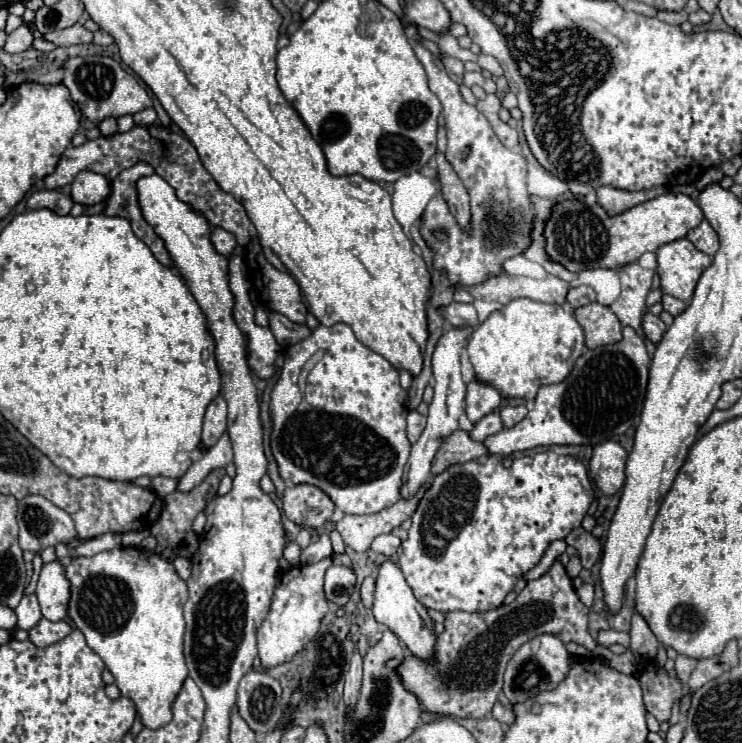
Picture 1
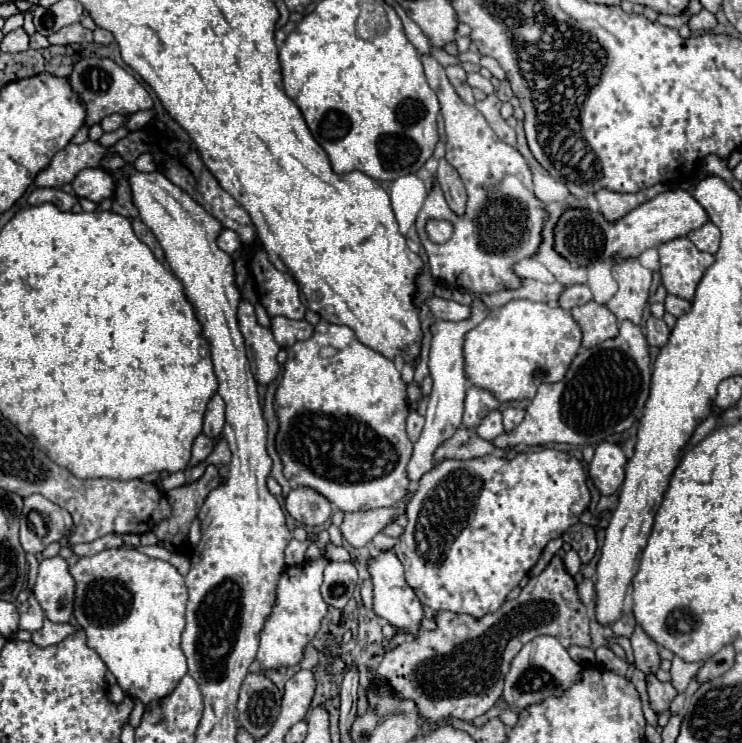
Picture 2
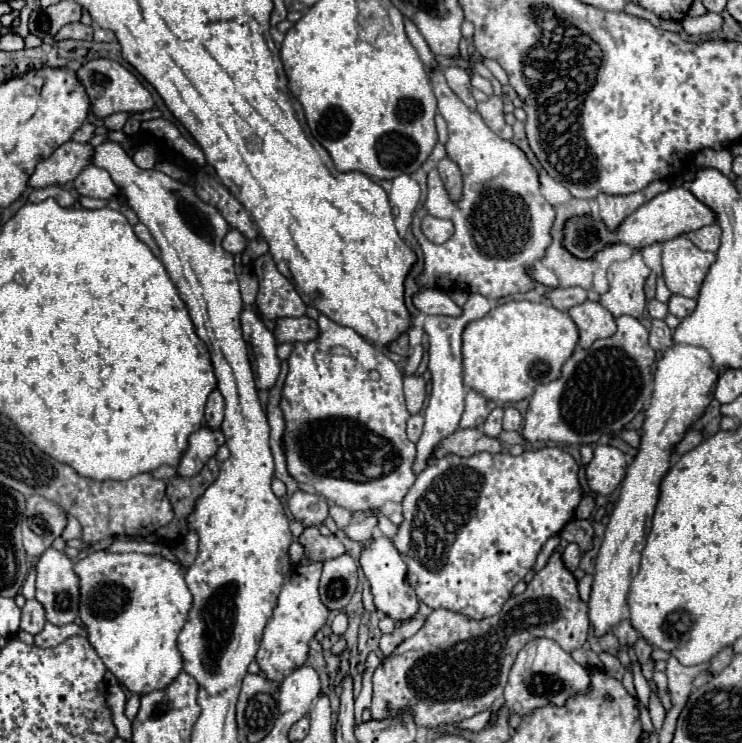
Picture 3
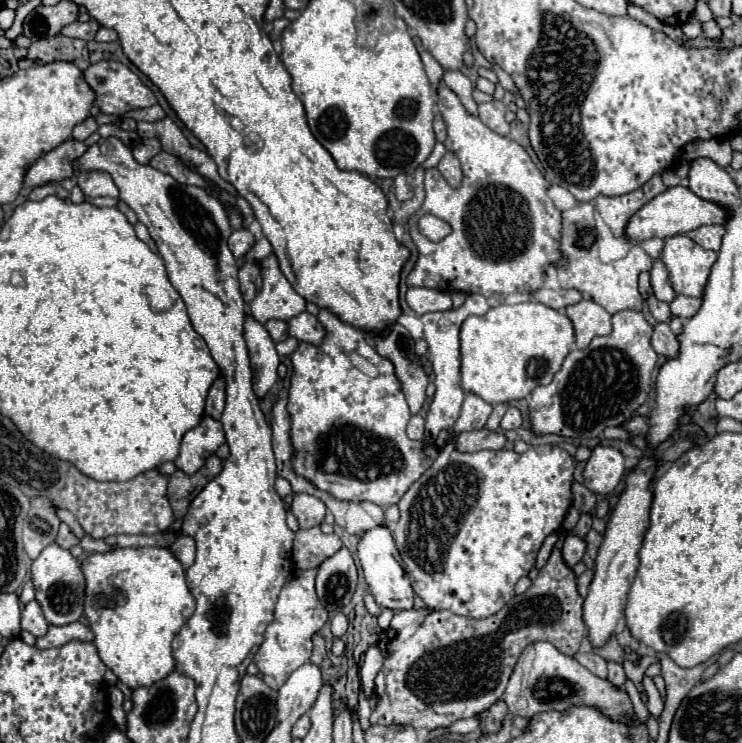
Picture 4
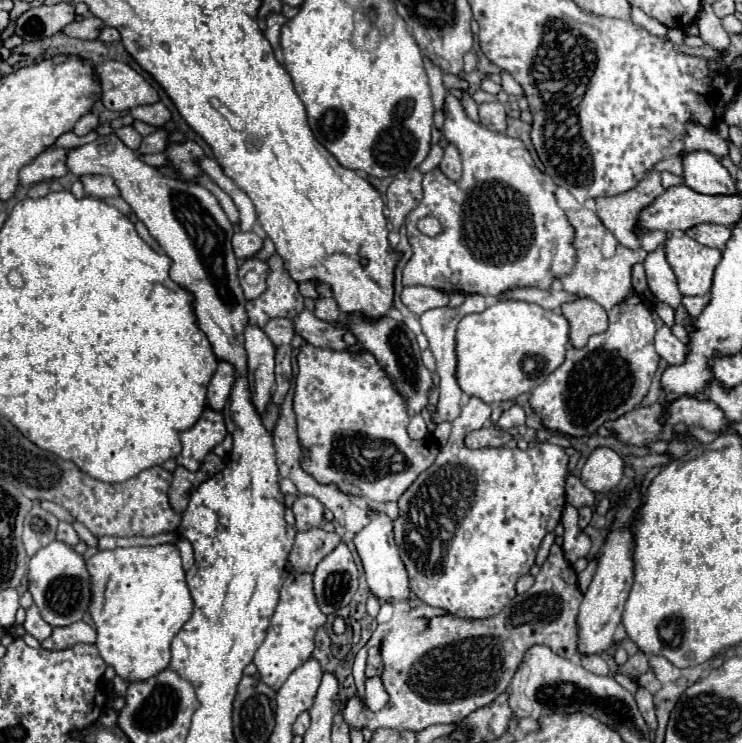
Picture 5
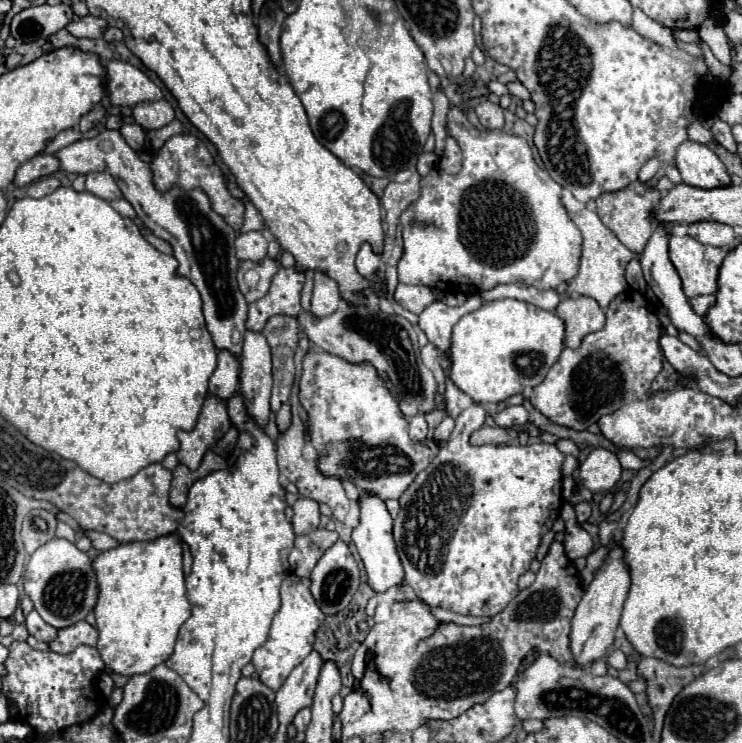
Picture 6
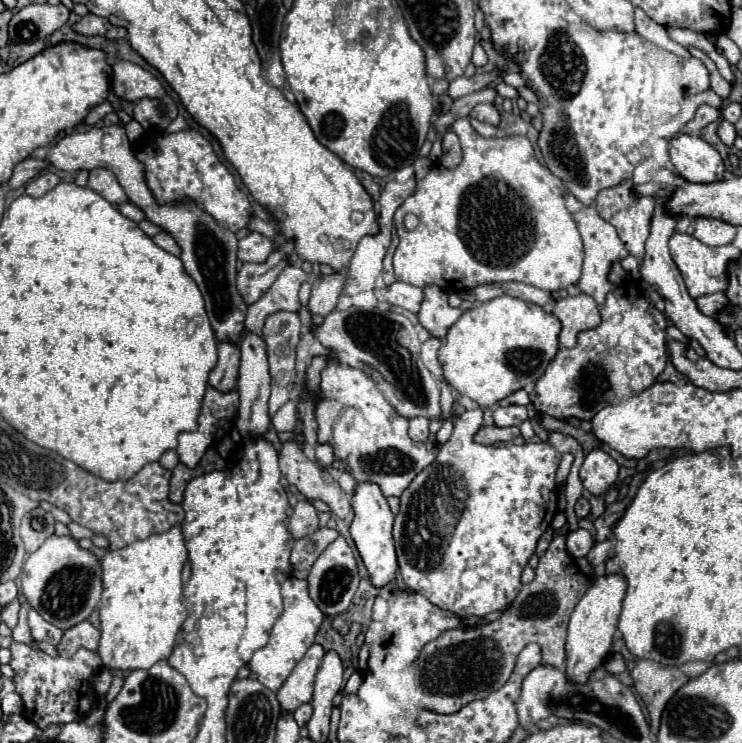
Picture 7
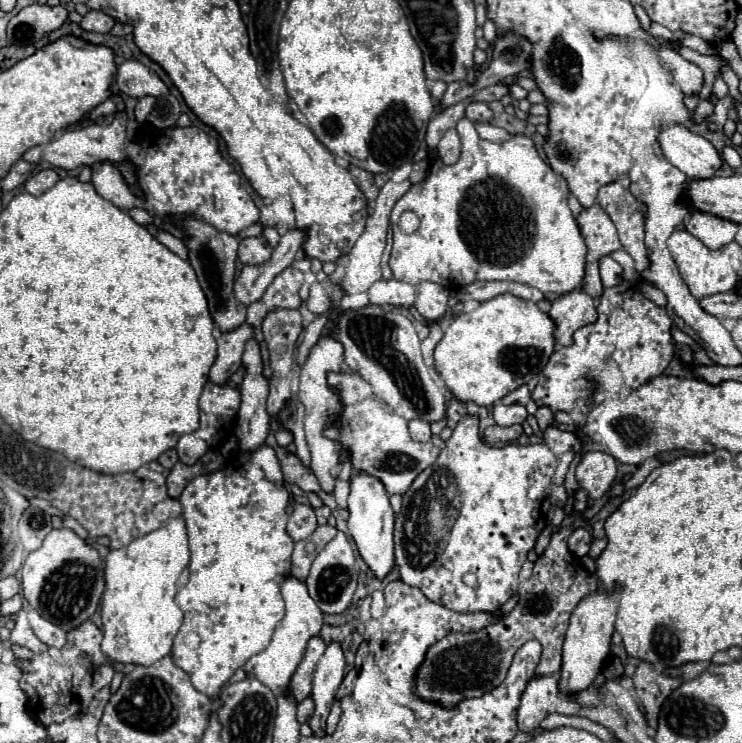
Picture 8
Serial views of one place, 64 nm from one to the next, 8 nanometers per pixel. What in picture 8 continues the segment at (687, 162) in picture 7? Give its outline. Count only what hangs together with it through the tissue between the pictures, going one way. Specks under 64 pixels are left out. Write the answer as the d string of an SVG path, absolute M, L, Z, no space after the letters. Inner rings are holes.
M672 124L660 134L658 140L666 160L690 180L714 178L722 166L722 158L716 148L686 126Z

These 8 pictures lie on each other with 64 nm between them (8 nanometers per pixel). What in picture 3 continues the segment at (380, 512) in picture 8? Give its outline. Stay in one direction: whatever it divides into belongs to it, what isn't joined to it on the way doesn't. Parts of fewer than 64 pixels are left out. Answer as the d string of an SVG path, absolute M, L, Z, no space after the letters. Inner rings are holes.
M376 536L372 546L362 550L360 564L362 564L366 578L370 580L370 588L374 594L374 606L378 612L390 616L396 622L406 622L418 616L418 598L414 590L410 588L410 584L406 582L406 564L402 562L394 544L386 536Z

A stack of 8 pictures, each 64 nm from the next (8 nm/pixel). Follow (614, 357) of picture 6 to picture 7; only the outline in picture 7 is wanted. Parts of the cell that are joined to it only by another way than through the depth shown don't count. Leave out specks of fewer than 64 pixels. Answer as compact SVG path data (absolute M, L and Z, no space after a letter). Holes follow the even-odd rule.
M622 284L616 292L606 296L606 304L602 306L602 324L594 330L584 330L578 336L578 346L574 348L560 348L552 364L546 368L544 376L538 380L534 396L530 396L534 408L542 414L548 414L556 420L578 418L590 422L596 412L606 406L616 406L632 396L642 394L648 390L658 374L664 370L668 360L666 352L666 316L650 304L636 284Z

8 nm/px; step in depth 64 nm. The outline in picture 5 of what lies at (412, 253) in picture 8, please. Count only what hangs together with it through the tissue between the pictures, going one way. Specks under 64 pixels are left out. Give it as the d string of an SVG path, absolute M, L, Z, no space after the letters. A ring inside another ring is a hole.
M446 94L444 102L444 136L448 144L454 144L460 150L464 172L458 182L450 182L444 174L424 174L424 198L416 210L408 214L406 228L408 240L412 244L414 256L404 268L404 286L430 286L442 292L464 292L464 294L482 294L494 296L498 300L504 298L506 290L514 288L548 288L554 278L570 274L574 268L574 248L572 236L574 230L566 220L562 208L558 208L554 190L556 184L550 176L540 172L524 148L524 144L516 138L510 138L500 132L492 132L484 128L480 122L474 122L466 116L460 100L454 94ZM424 216L436 216L444 232L428 238L418 232L416 222Z

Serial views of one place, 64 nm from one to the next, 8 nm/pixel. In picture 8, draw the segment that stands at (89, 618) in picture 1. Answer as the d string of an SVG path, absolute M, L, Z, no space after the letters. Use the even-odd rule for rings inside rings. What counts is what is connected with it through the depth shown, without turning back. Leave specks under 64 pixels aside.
M172 518L162 528L140 536L132 540L128 546L110 550L106 556L106 568L104 568L104 580L106 590L102 596L102 652L108 656L108 664L120 662L120 664L134 664L134 666L152 666L160 658L168 656L172 650L172 642L182 626L184 612L176 604L176 580L180 572L190 562L190 550L188 550L188 538L186 538L186 526L182 518Z

